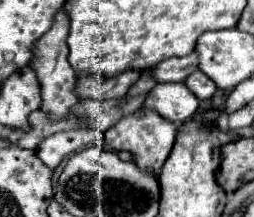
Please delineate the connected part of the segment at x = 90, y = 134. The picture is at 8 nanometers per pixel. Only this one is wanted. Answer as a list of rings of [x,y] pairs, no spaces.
[[[82,129],[82,131],[60,131],[54,133],[46,139],[40,141],[40,145],[36,147],[38,157],[50,167],[56,169],[56,165],[70,153],[74,153],[76,149],[88,145],[88,143],[100,143],[102,141],[102,133],[98,129]]]

